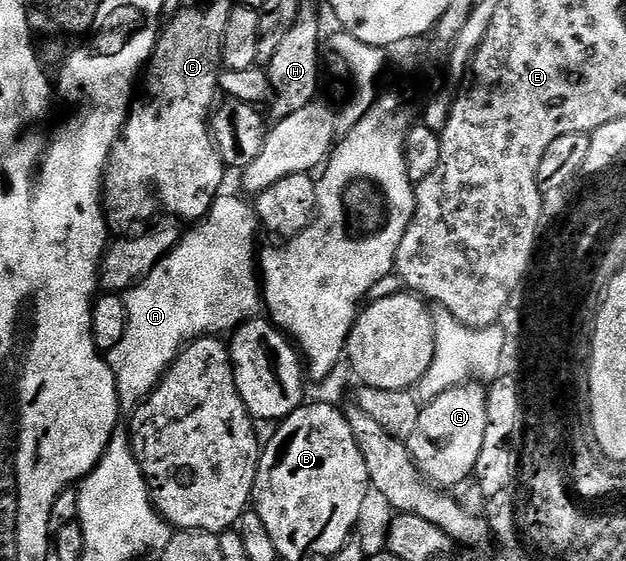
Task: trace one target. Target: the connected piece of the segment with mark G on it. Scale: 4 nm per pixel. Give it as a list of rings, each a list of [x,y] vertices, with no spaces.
[[[480,383],[461,384],[428,401],[419,414],[419,426],[407,442],[417,469],[430,484],[441,490],[453,490],[456,484],[477,471],[479,453],[483,450],[483,434],[487,434],[488,391]]]

